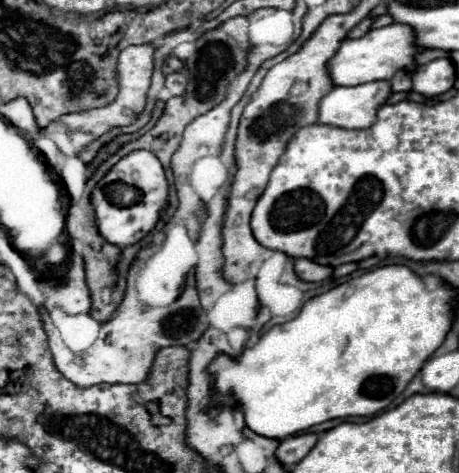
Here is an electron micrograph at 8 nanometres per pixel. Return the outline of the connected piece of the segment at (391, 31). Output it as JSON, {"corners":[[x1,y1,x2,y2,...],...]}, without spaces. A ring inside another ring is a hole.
{"corners":[[392,23,382,29,372,29,360,39,346,39,338,53,330,59,330,77,334,85,362,85,370,81,388,81,400,67,412,69,416,65,416,55,426,51,424,47,412,47,412,31,404,23]]}

